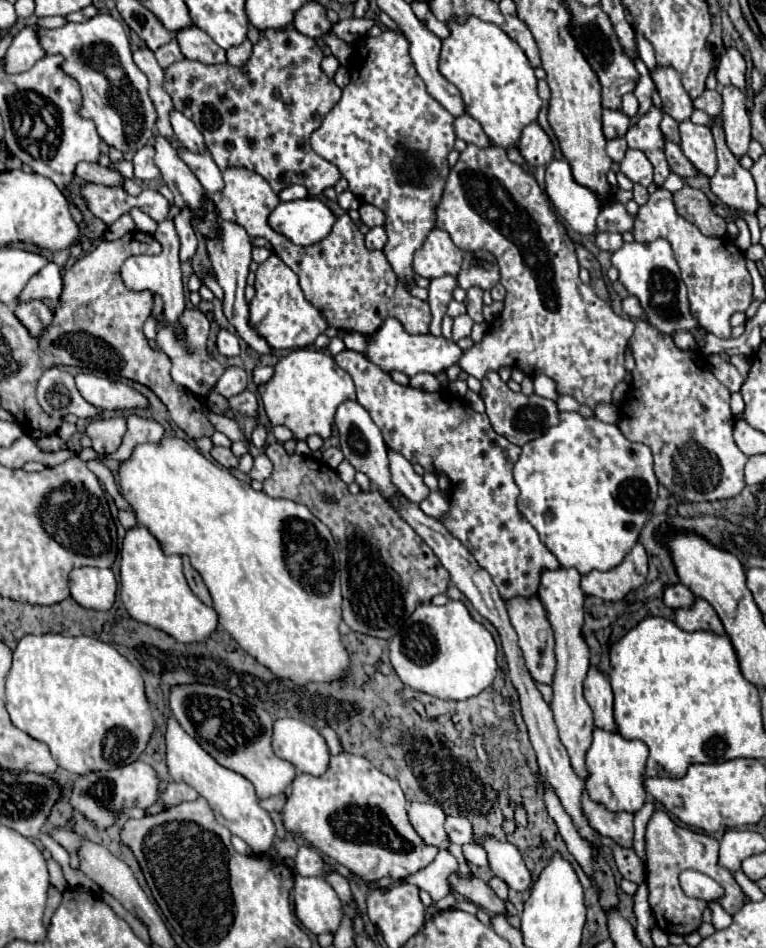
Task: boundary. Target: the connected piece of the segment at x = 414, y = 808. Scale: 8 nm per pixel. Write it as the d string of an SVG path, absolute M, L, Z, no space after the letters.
M409 802L407 818L425 844L431 844L437 848L445 848L449 844L449 838L443 828L445 814L439 806L423 804L423 802Z

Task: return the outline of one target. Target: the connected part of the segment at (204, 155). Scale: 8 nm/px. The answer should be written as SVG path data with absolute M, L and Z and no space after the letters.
M181 148L179 150L179 158L191 168L191 172L199 178L199 182L203 184L203 188L213 194L213 192L219 192L223 190L223 176L221 176L221 170L219 166L215 164L211 152L187 152L187 148Z

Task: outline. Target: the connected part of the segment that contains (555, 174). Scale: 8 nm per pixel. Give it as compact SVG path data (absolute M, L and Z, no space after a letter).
M553 160L545 174L545 192L557 214L579 234L595 234L595 220L603 208L601 196L577 184L567 160Z

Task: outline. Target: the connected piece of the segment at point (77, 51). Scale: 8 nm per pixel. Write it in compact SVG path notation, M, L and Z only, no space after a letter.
M97 14L87 22L69 22L63 28L41 30L41 46L47 54L63 54L63 70L81 84L81 116L91 118L99 136L121 152L137 152L155 138L157 112L147 96L147 76L131 58L129 36L119 20L109 14Z

